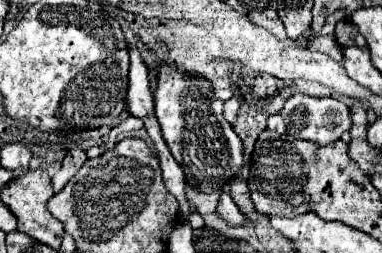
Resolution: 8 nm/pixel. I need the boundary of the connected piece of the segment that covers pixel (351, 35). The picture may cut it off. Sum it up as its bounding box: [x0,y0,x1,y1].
[335,19,365,47]

